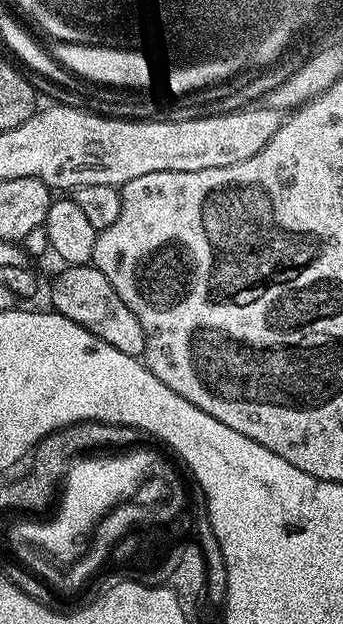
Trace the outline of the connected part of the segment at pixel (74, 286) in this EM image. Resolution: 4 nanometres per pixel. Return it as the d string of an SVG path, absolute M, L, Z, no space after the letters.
M89 264L64 268L52 286L51 309L74 320L74 324L86 328L94 336L106 340L110 348L126 352L126 356L140 358L143 355L146 336L142 332L142 324L138 324L138 316L134 316L134 312L130 312L130 308L122 304L122 296L114 292L110 280L102 276L98 267Z

